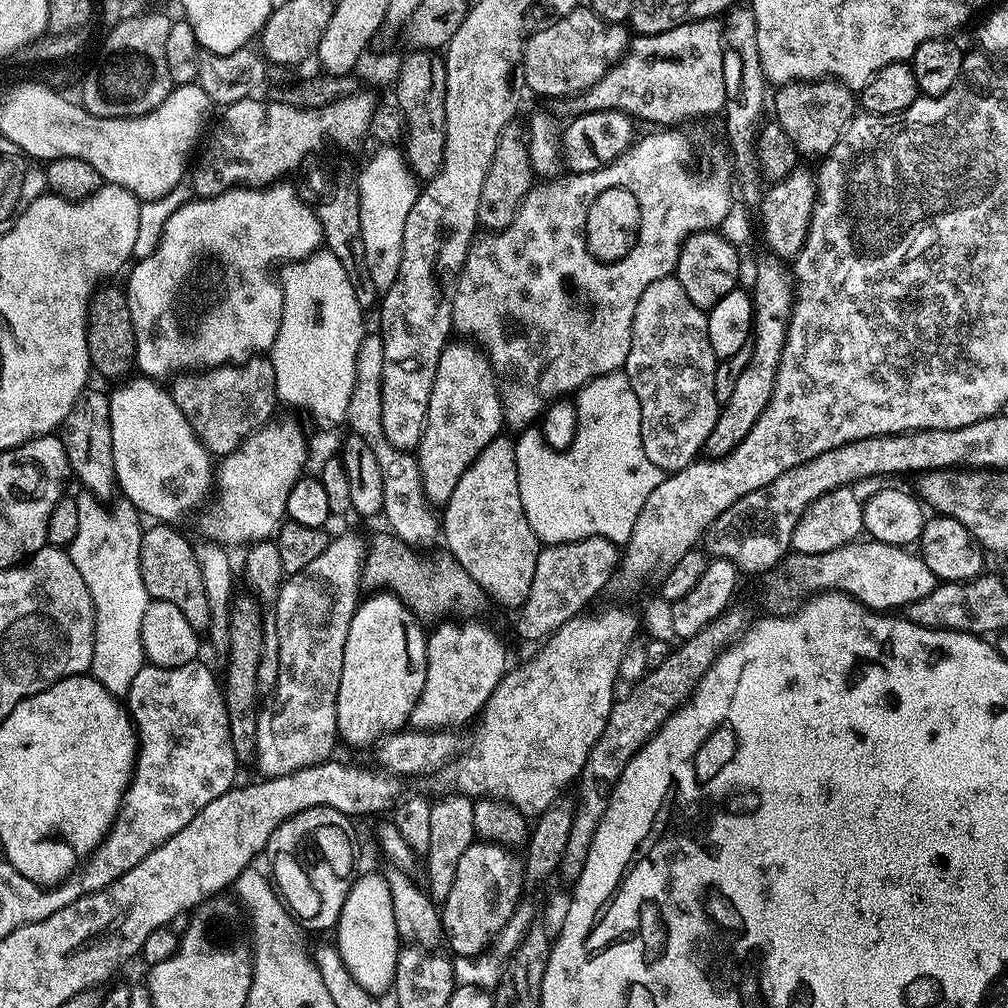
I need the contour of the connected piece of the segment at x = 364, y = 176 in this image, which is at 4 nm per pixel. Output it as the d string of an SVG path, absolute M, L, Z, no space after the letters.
M380 146L368 160L365 168L359 169L361 198L361 240L364 247L365 268L370 280L374 282L377 293L387 292L398 278L398 266L402 262L402 234L406 230L406 214L410 214L410 206L414 206L417 194L417 183L407 166L401 149L396 146Z

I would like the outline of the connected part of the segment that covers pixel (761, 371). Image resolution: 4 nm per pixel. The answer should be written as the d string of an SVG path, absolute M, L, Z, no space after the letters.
M763 254L756 260L756 281L750 287L752 297L752 339L754 354L750 354L750 362L746 362L746 370L738 377L728 403L720 409L720 416L714 422L714 430L710 430L710 438L706 438L703 451L712 458L730 455L746 438L746 434L758 422L762 410L772 397L774 382L778 374L778 366L782 358L782 350L788 333L788 320L792 316L794 299L794 276L789 265L779 256Z

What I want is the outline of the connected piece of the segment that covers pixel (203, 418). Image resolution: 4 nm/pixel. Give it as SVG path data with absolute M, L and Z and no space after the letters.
M253 358L247 360L245 364L232 366L227 370L209 370L203 374L184 376L173 384L176 385L171 385L170 388L172 401L178 406L178 410L182 410L186 422L190 422L202 446L216 458L229 456L245 440L249 440L255 432L273 419L272 411L278 408L274 366L268 358Z

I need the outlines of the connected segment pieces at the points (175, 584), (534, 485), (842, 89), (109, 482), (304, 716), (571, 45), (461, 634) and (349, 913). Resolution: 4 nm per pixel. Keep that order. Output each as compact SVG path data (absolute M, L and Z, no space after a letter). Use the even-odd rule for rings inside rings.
M156 522L151 525L153 528L145 527L140 533L140 569L142 570L142 582L146 586L149 597L152 600L161 600L162 602L171 602L173 606L178 606L178 610L182 610L186 620L190 622L197 630L207 629L208 626L208 603L206 602L206 586L202 586L202 570L198 570L198 562L196 561L196 549L193 541L188 541L182 533L179 532L179 527L173 526L168 522Z
M621 370L591 380L575 393L574 403L576 435L567 448L549 448L543 435L537 429L535 432L532 426L515 437L518 494L526 522L530 522L530 530L534 530L537 540L544 546L585 540L591 536L601 536L617 546L627 545L634 522L638 522L638 510L646 506L646 498L654 494L654 486L662 483L666 475L646 458L640 433L642 410L638 398L630 386L630 378Z
M821 78L816 81L792 81L781 85L772 96L775 123L786 130L786 138L794 142L797 153L804 156L827 157L830 150L844 136L856 109L855 93L839 81ZM777 92L777 93L776 93Z
M95 386L89 387L74 402L70 414L66 414L62 425L62 439L68 466L73 477L80 479L80 488L91 492L97 498L117 491L116 471L114 470L114 450L110 434L110 406L108 396L100 393Z
M356 532L333 535L326 550L306 566L306 570L291 573L276 594L274 619L278 630L278 682L270 693L272 701L260 709L258 718L257 767L265 777L290 774L306 766L323 764L333 755L332 747L338 744L336 730L336 707L338 686L342 678L342 658L346 638L350 634L350 622L356 606L362 599L362 581L366 563L366 540Z
M588 6L576 8L570 14L548 23L529 37L522 65L523 83L540 96L571 98L589 92L623 59L630 47L629 29L624 24L606 22Z
M468 618L465 624L444 624L448 622L440 622L435 625L433 632L427 633L426 639L428 642L428 649L426 650L426 686L422 686L422 694L418 698L418 702L411 712L409 725L417 731L441 731L447 728L459 728L458 726L467 722L471 716L479 717L484 711L484 705L488 703L488 699L492 697L492 691L499 685L500 681L504 679L506 673L509 671L510 663L508 664L508 648L500 641L500 636L492 628L487 628L484 624L479 624L476 620Z
M383 875L364 876L361 880L351 881L334 935L334 947L340 952L342 962L346 962L350 974L354 974L354 982L358 982L358 986L370 995L383 997L383 992L392 988L402 947L402 939L395 928L390 890Z

